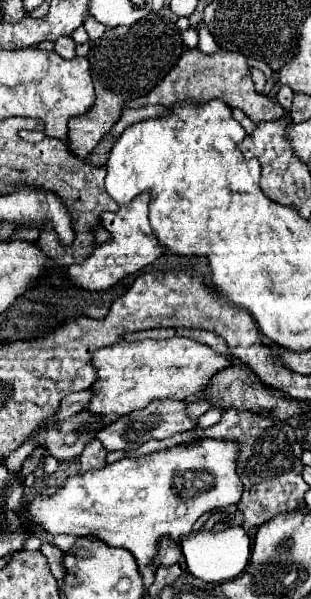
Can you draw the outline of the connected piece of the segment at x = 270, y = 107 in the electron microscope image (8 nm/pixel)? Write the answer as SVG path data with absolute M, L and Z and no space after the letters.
M198 48L186 50L180 58L180 62L164 76L160 86L146 94L144 98L136 98L132 102L124 102L128 108L140 108L146 104L160 104L160 106L172 106L174 102L192 100L192 102L208 102L212 98L224 100L230 108L240 108L254 124L264 120L276 120L284 115L284 109L275 101L263 93L255 90L250 68L246 64L246 58L236 52L216 52L216 54L202 54Z

